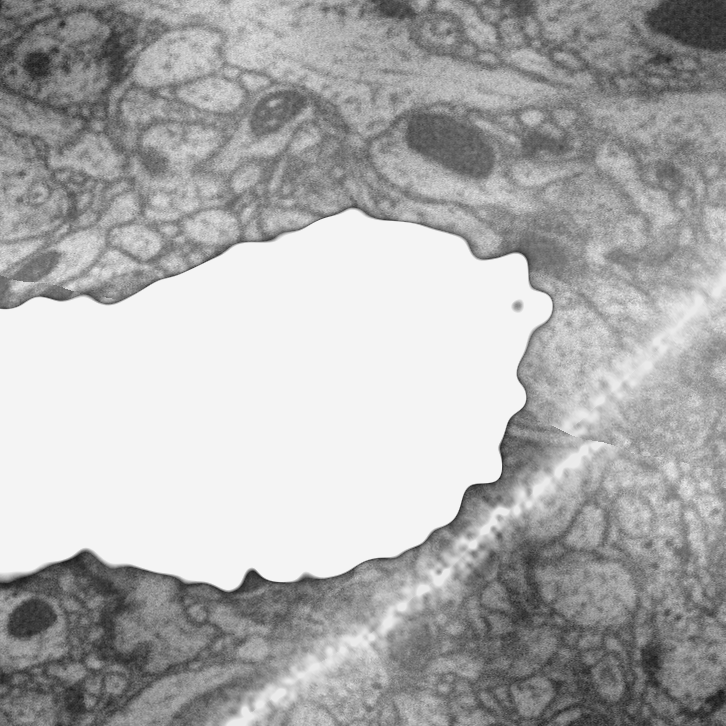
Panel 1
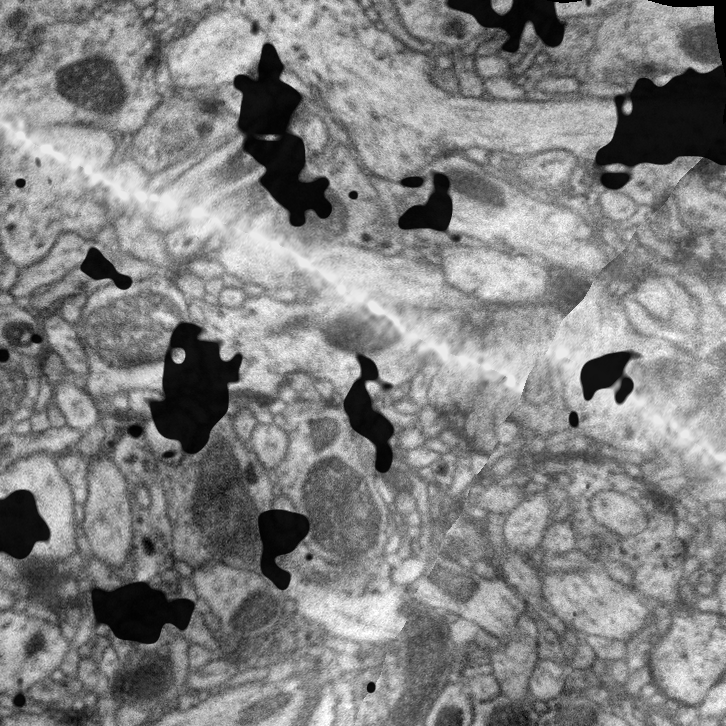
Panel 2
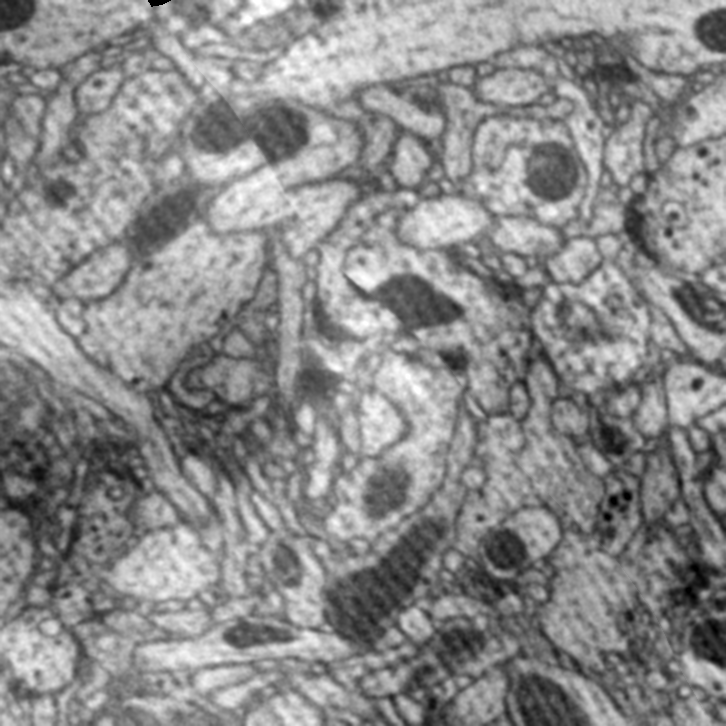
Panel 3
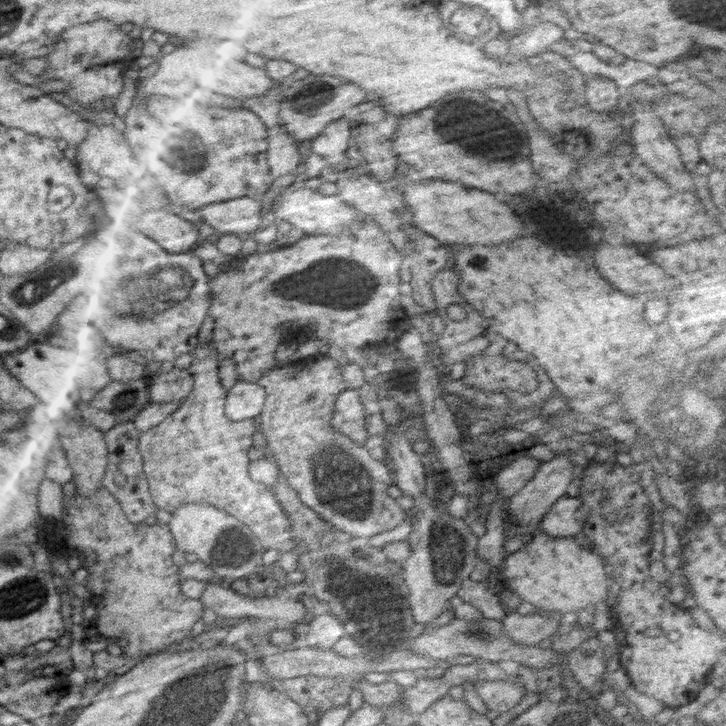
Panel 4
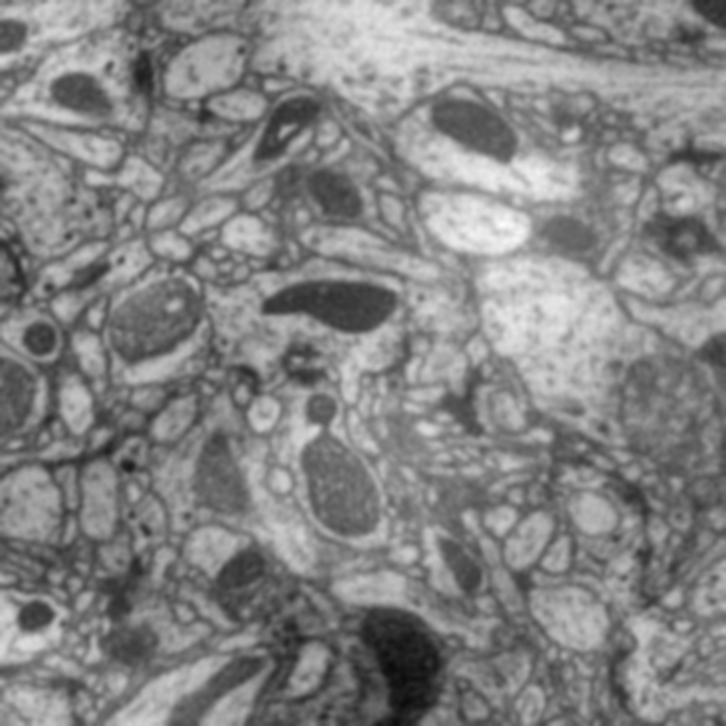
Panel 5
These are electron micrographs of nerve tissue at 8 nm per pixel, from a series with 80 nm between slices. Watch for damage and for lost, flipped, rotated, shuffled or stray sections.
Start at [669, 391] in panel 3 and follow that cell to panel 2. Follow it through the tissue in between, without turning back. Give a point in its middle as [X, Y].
[80, 408]

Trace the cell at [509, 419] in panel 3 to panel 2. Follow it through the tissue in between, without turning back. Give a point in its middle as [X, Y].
[270, 444]

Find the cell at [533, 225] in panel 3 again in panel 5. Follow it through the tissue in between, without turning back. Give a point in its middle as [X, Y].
[246, 233]

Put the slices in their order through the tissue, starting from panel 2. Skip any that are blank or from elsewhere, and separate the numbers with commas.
2, 5, 1, 4, 3

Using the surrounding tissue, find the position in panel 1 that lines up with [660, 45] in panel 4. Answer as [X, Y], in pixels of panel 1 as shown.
[626, 56]

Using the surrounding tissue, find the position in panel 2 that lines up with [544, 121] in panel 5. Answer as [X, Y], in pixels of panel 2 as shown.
[533, 176]

